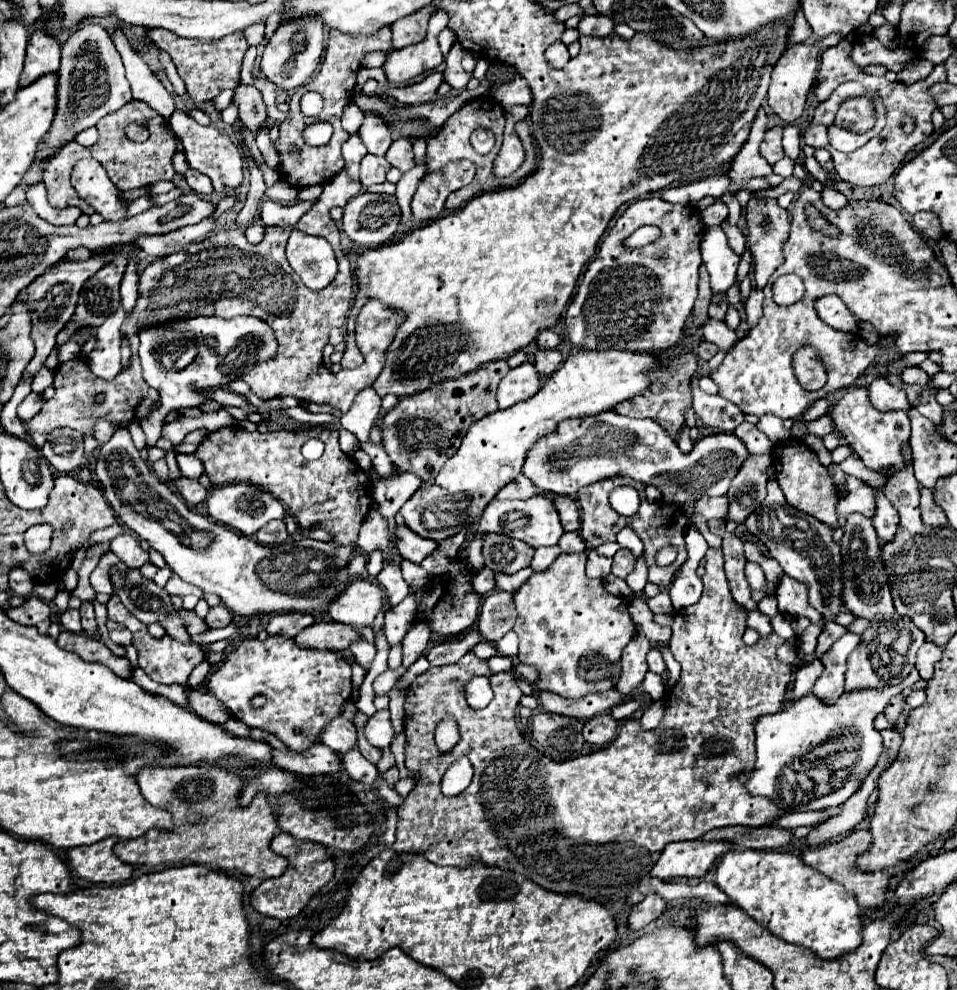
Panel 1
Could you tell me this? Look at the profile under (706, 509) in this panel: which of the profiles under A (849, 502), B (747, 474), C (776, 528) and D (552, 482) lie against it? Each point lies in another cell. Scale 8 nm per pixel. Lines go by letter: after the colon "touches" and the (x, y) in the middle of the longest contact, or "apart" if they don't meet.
A: apart
B: touches (728, 506)
C: apart
D: touches (711, 496)

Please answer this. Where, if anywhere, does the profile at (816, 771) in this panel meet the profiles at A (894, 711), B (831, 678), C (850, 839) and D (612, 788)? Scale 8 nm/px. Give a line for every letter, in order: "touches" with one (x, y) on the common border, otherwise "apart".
A: touches (890, 701)
B: touches (824, 700)
C: apart
D: touches (755, 760)

